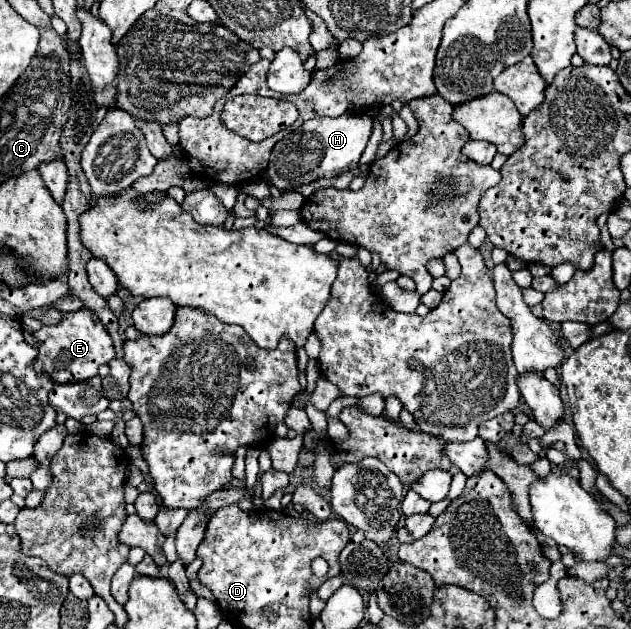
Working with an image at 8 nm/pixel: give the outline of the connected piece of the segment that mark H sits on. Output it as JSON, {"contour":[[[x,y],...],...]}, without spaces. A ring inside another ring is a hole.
{"contour":[[[345,112],[337,118],[313,118],[303,122],[297,130],[281,138],[269,160],[269,182],[279,190],[291,190],[295,186],[311,184],[319,178],[333,178],[341,172],[355,170],[359,158],[369,142],[373,120],[367,114]]]}

